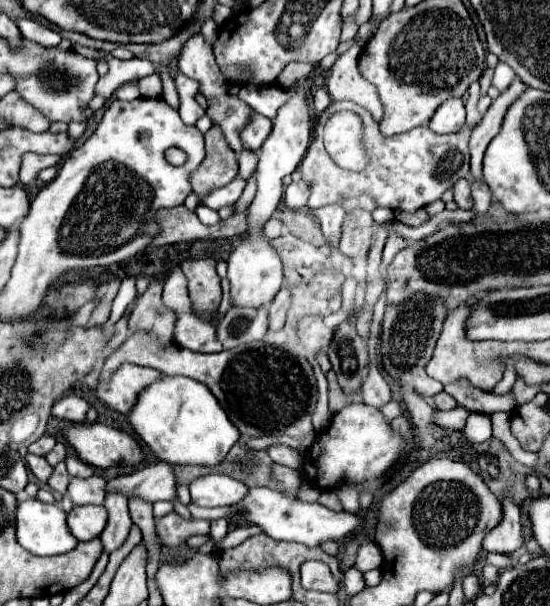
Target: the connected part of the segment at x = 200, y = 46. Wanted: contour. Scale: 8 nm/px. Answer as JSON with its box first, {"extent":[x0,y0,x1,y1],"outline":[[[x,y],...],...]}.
{"extent":[178,33,252,153],"outline":[[[202,33],[192,35],[192,37],[182,45],[182,49],[180,49],[180,53],[178,53],[178,67],[180,67],[180,71],[182,71],[184,75],[188,75],[188,77],[192,77],[192,79],[196,79],[196,81],[200,83],[200,91],[208,97],[208,105],[210,105],[206,113],[210,115],[210,119],[212,119],[216,125],[220,125],[220,129],[222,129],[228,145],[230,145],[236,153],[240,153],[242,147],[244,147],[242,141],[240,141],[240,131],[248,125],[248,121],[250,121],[250,117],[252,117],[252,109],[250,109],[248,105],[244,105],[244,101],[240,101],[238,97],[228,95],[228,89],[226,89],[226,85],[224,85],[224,77],[220,77],[220,69],[218,69],[218,65],[216,65],[216,61],[214,61],[212,47],[206,43],[206,39],[204,39]]]}

